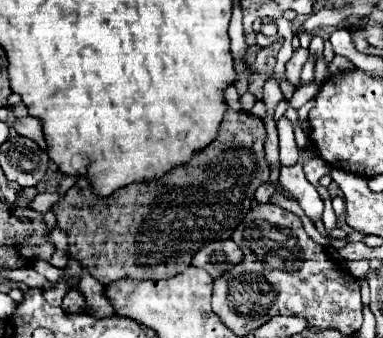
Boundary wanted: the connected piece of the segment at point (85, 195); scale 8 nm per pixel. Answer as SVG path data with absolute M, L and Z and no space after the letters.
M228 108L218 138L208 148L194 154L186 166L174 168L156 182L130 184L108 198L100 198L92 194L86 178L78 178L78 182L50 208L56 214L58 228L68 234L70 258L92 264L92 276L102 286L120 278L160 280L184 272L204 242L210 244L214 240L230 238L238 222L248 214L256 188L270 176L270 164L264 158L264 140L266 128L260 118Z

